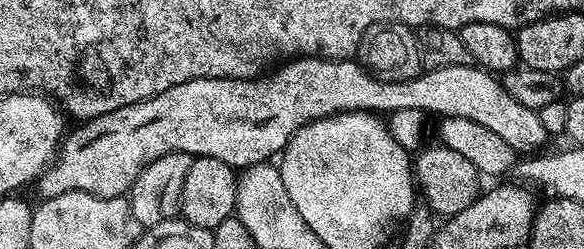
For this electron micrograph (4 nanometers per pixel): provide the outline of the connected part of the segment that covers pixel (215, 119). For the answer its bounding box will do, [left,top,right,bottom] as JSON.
[37,57,545,199]

